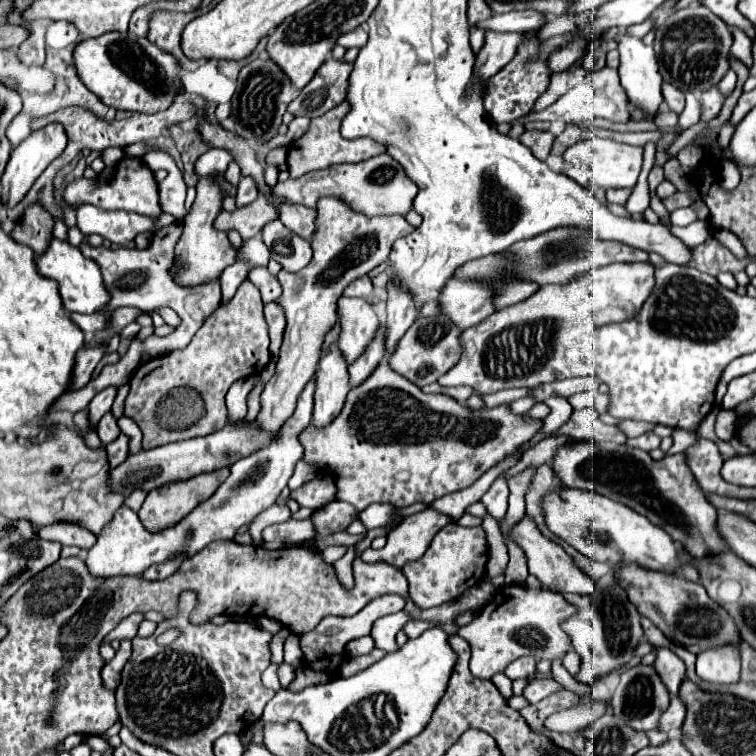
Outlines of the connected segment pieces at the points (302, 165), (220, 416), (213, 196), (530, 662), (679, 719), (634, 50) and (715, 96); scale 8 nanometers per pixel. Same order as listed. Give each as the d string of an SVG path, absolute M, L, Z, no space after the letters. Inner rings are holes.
M342 102L340 108L332 108L332 112L326 112L320 118L312 118L310 120L310 128L306 130L304 136L300 136L298 140L294 140L288 146L288 172L292 178L298 178L306 172L312 170L322 170L328 168L332 164L342 164L342 162L362 162L368 160L372 156L378 156L384 152L384 146L376 144L374 140L368 138L356 138L356 140L344 140L340 136L340 120L342 116L346 116L348 112L348 102Z
M244 280L228 304L220 304L194 334L184 350L152 358L138 366L130 380L124 414L134 418L144 432L142 446L154 448L176 440L204 436L226 424L224 396L240 380L262 372L270 360L268 328L262 316L258 288Z
M214 174L214 176L202 176L196 184L196 200L184 220L184 232L176 244L176 264L172 264L172 276L176 280L176 284L180 286L196 286L196 284L208 284L214 282L220 272L232 264L232 260L236 258L236 250L230 246L228 236L224 232L216 232L212 228L212 220L216 216L216 212L220 212L222 208L222 196L224 194L236 194L234 188L224 180L222 174Z
M522 656L506 668L506 676L510 676L512 680L532 676L534 672L536 672L536 658L532 658L532 656Z
M676 696L676 698L672 698L668 712L664 712L664 716L660 720L660 730L662 732L680 730L684 724L684 718L686 718L686 704L682 702L680 696Z
M620 30L616 44L620 52L618 74L628 98L644 112L658 112L664 98L660 90L662 76L652 46L646 46L642 38L630 36L626 30Z
M712 86L710 90L702 92L700 100L702 100L702 108L704 108L702 120L710 120L710 118L718 116L718 112L720 112L720 108L724 104L724 94L718 90L718 86Z

